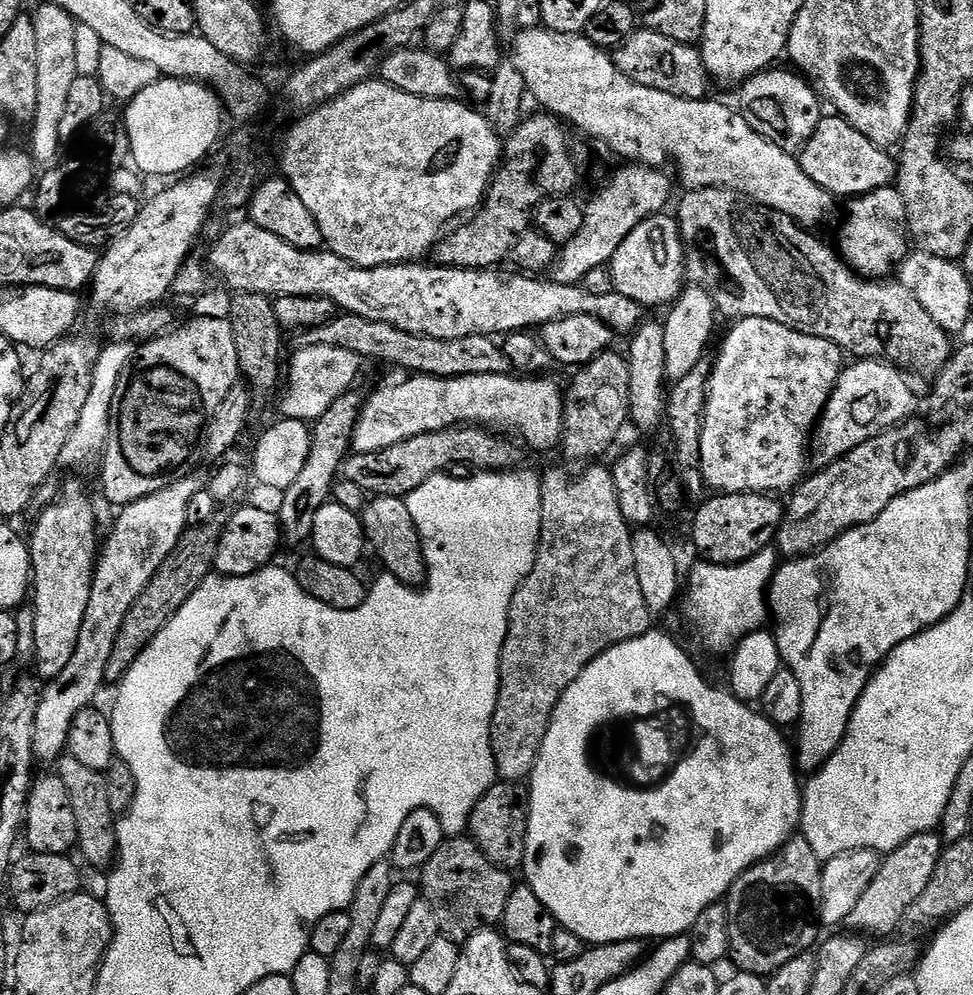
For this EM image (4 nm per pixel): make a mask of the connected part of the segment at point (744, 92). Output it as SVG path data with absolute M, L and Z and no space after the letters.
M765 70L744 81L740 92L738 111L744 115L749 126L762 138L774 142L785 152L799 153L804 147L818 122L822 119L820 112L821 97L803 75L792 72Z

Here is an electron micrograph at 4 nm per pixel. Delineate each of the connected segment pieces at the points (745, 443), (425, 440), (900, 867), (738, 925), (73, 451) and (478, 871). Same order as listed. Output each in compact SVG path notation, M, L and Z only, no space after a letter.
M748 316L744 320L735 321L731 325L732 329L728 332L728 337L724 340L724 345L720 348L720 353L714 356L714 363L712 366L712 373L708 379L708 397L706 398L706 406L704 407L704 421L702 422L702 432L700 438L700 473L704 476L704 483L709 489L715 490L717 493L723 494L729 492L730 494L746 494L747 492L763 492L765 494L781 494L780 492L785 492L785 494L791 493L795 489L796 485L800 483L801 480L805 479L806 471L804 472L804 467L807 466L808 460L810 464L810 437L813 435L814 429L819 421L820 413L823 412L826 402L831 398L834 386L838 382L842 371L842 363L840 364L840 356L842 357L841 348L830 343L826 338L818 338L817 336L811 336L810 334L802 334L798 330L790 330L790 326L782 326L778 322L773 320L767 320L766 318L754 318L753 316Z
M457 426L446 430L438 430L437 432L418 434L418 438L406 438L406 442L398 442L394 446L386 446L386 450L381 452L352 452L344 462L342 476L343 479L362 486L365 494L406 498L414 490L418 490L418 486L422 486L422 482L455 469L452 468L455 464L469 464L472 467L469 469L487 470L489 472L515 469L519 465L516 464L520 460L519 450L521 451L511 439L505 438L503 435L483 426Z
M935 831L923 832L922 834L914 834L914 838L906 838L906 842L902 842L902 846L898 846L894 851L887 853L881 859L878 874L874 874L874 882L870 882L870 886L866 886L866 894L862 894L862 898L858 898L854 910L850 910L846 924L853 933L863 934L865 937L880 936L876 938L888 938L896 927L901 927L906 918L906 910L910 910L910 906L914 906L914 902L918 902L918 897L922 895L922 890L926 890L926 882L930 882L930 878L934 878L934 870L940 861L940 853L946 847L945 841L941 839Z
M803 834L793 836L773 856L759 860L753 868L743 872L732 883L726 897L731 963L748 972L744 974L767 978L786 966L790 958L811 953L821 939L823 873L824 864Z
M116 342L120 344L112 344L101 347L100 357L92 371L92 385L90 386L90 398L86 398L86 407L82 410L82 415L78 417L78 426L74 426L70 438L66 438L66 446L62 449L60 455L60 463L66 469L68 468L84 468L87 464L92 464L101 459L104 454L104 447L108 444L108 435L110 434L110 418L112 417L112 403L114 402L114 390L118 390L118 378L123 374L124 369L128 367L134 356L134 348L128 342Z
M448 838L445 839L438 850L434 850L434 858L426 862L424 867L419 869L418 887L423 899L430 902L430 906L436 911L436 917L440 923L440 930L443 935L450 940L463 942L475 932L480 932L484 928L492 928L500 924L502 914L506 910L506 898L510 898L514 887L514 880L511 880L509 873L505 869L491 864L482 854L482 850L471 838Z

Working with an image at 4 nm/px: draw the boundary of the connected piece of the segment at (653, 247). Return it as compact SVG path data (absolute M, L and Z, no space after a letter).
M668 215L647 216L641 224L634 226L634 230L630 230L630 234L626 234L626 242L622 242L622 246L618 246L610 265L615 291L638 302L645 309L660 307L663 309L665 306L675 304L676 299L686 287L684 240L680 237L680 221L675 215Z

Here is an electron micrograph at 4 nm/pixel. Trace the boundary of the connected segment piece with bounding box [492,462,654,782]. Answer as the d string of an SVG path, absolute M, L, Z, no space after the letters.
M592 462L587 465L577 476L571 476L564 468L552 468L548 473L543 473L540 481L540 489L542 490L542 514L540 515L540 544L536 547L536 561L534 562L534 570L530 570L530 574L522 582L522 586L518 586L518 590L514 594L514 602L510 602L510 614L508 615L508 633L504 639L502 646L502 654L500 655L500 689L498 690L498 702L494 710L494 718L492 719L492 749L494 750L494 762L496 763L496 774L501 781L504 782L524 782L531 777L532 767L540 753L542 746L542 738L546 738L546 730L550 726L550 718L554 714L554 706L558 706L558 702L562 698L562 694L566 690L566 686L570 686L570 682L574 682L574 678L578 678L578 674L582 674L582 670L586 670L586 666L590 666L590 662L594 662L594 658L598 658L606 650L610 650L614 646L618 646L622 642L630 642L634 638L638 638L642 634L646 634L653 627L654 615L647 609L646 601L642 596L642 589L638 584L637 571L634 570L633 547L631 546L633 529L630 527L628 520L622 514L622 506L618 506L618 492L614 490L614 478L612 477L611 467L605 466L603 463Z

